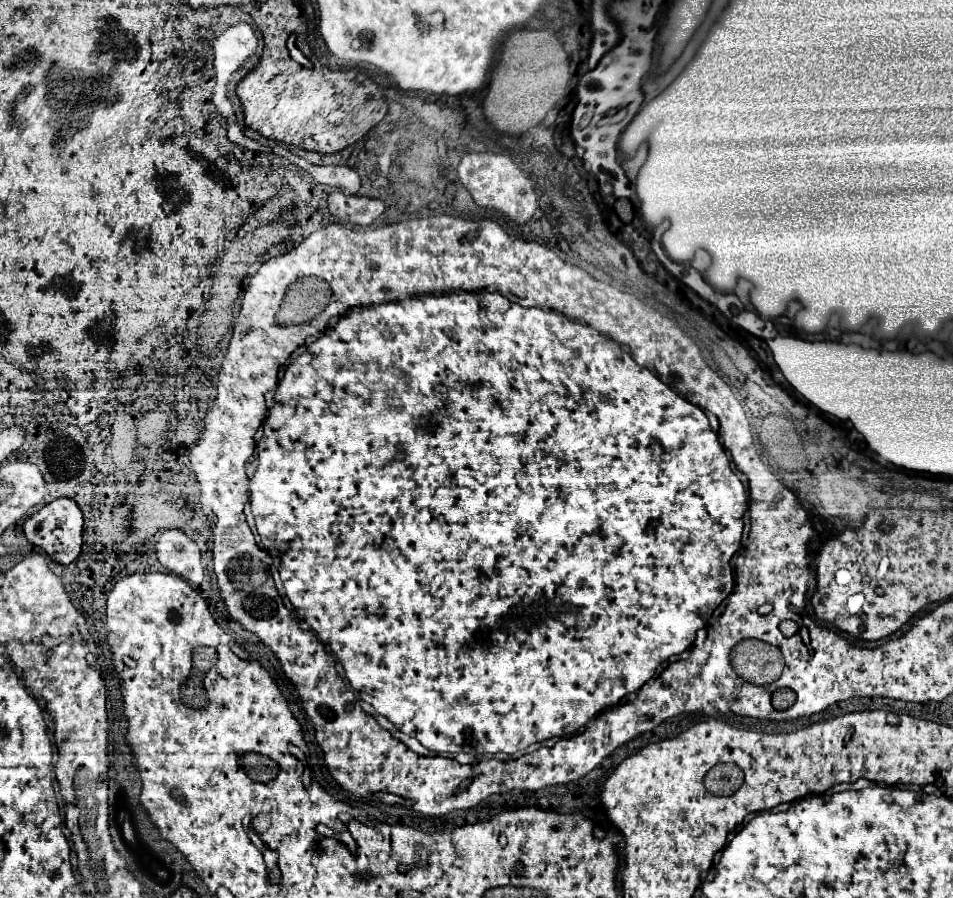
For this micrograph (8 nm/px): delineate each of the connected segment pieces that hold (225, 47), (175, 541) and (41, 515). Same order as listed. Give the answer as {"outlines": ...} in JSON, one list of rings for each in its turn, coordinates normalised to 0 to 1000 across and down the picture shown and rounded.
{"outlines":[[[[252,23],[252,26],[248,26],[248,28],[239,30],[237,35],[233,35],[231,39],[227,39],[225,43],[220,43],[220,50],[222,50],[222,57],[225,57],[225,68],[222,68],[222,70],[225,70],[225,79],[227,79],[227,95],[225,95],[225,99],[222,99],[222,115],[225,115],[227,124],[229,124],[229,126],[237,133],[237,137],[239,137],[239,155],[241,155],[243,159],[248,159],[250,164],[262,166],[262,168],[273,168],[273,159],[269,161],[264,155],[260,155],[260,153],[254,148],[252,139],[248,137],[248,126],[246,126],[243,115],[239,112],[237,95],[239,95],[241,84],[260,66],[260,61],[267,59],[269,46],[271,46],[271,43],[269,43],[267,32],[264,32],[260,26],[256,26],[256,23]]],[[[187,589],[172,591],[168,602],[164,605],[164,616],[166,616],[166,625],[176,636],[191,643],[193,647],[197,647],[206,654],[214,647],[210,611],[191,591],[187,591]]],[[[65,553],[65,556],[59,556],[55,560],[46,562],[40,571],[31,573],[25,582],[27,600],[31,605],[44,609],[57,625],[61,625],[65,629],[76,627],[84,618],[86,607],[88,607],[86,594],[88,594],[88,573],[86,573],[82,560],[73,553]]]]}

